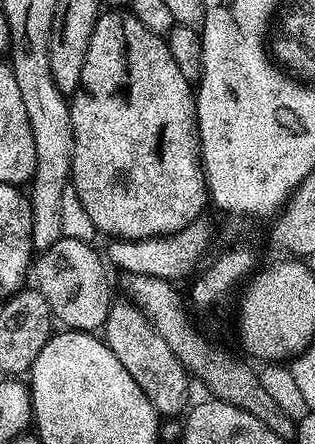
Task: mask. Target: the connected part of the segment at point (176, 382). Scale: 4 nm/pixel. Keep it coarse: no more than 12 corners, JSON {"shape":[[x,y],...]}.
{"shape":[[114,300],[103,340],[158,414],[184,414],[191,376],[153,323]]}

